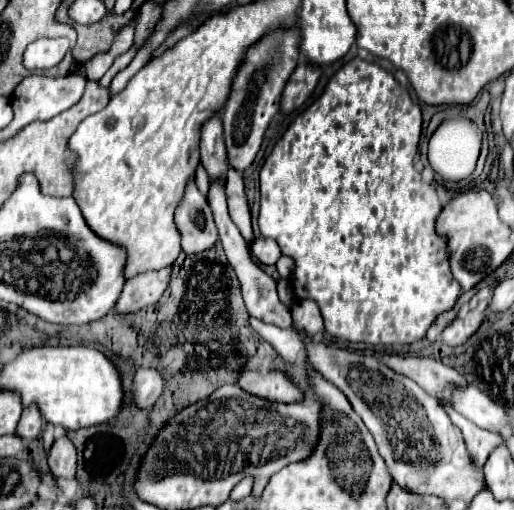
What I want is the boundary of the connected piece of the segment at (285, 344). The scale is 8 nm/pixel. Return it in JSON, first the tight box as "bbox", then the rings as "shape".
{"bbox":[250,318,304,364],"shape":[[[256,318],[250,320],[252,328],[264,338],[268,340],[274,350],[280,354],[280,358],[284,358],[284,364],[292,364],[292,358],[296,358],[296,354],[300,354],[304,350],[300,338],[296,334],[292,334],[292,330],[282,330],[282,328],[276,328],[276,326],[270,326],[266,322],[260,322]]]}

